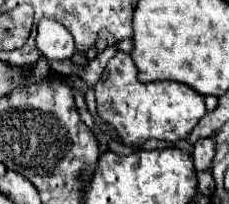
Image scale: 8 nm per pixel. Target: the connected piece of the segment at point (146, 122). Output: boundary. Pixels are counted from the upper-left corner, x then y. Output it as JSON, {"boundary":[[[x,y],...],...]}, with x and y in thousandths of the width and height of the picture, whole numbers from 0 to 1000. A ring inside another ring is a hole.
{"boundary":[[[511,255],[459,324],[450,373],[415,412],[415,480],[432,569],[467,608],[502,618],[537,706],[598,716],[616,716],[651,676],[729,696],[799,686],[904,549],[886,471],[790,402],[607,402],[590,314],[546,255]]]}

